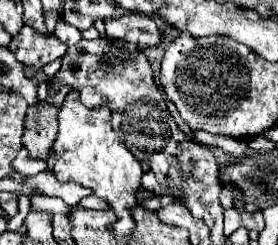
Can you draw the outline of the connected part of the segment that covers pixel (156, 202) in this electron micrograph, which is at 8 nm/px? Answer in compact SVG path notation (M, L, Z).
M154 195L152 199L144 199L144 201L142 201L142 205L144 205L146 209L150 209L150 211L158 211L158 209L162 209L162 207L170 205L170 203L174 203L174 199L172 199L172 197L162 199L162 197L158 197L158 195Z

